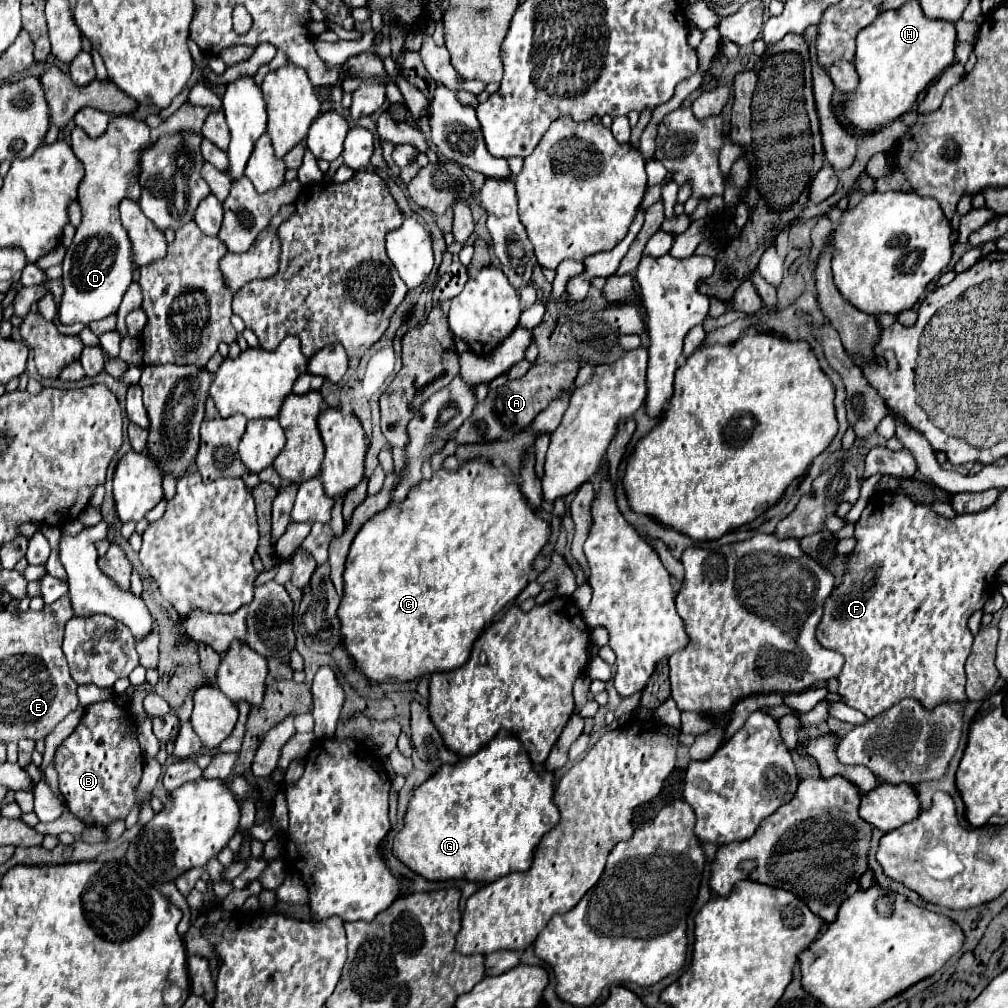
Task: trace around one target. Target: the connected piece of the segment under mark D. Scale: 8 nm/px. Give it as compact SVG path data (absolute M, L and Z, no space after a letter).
M125 115L111 119L109 129L99 139L87 137L79 127L71 133L71 147L85 165L83 181L77 189L77 201L81 205L81 225L75 231L73 245L69 245L63 259L63 297L59 303L59 323L89 325L91 321L105 319L121 305L123 293L133 281L133 267L129 261L131 243L119 221L119 201L123 197L139 199L137 165L143 147L151 147L151 129L145 121L137 121Z

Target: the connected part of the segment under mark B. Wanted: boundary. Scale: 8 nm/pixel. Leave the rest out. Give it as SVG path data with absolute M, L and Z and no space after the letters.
M115 699L87 705L79 725L55 751L53 765L59 775L59 789L69 811L85 825L109 827L125 819L133 807L139 805L139 809L143 809L147 801L147 795L137 799L137 787L143 775L143 755L137 737L133 737L123 723L125 715L127 709L119 707Z

